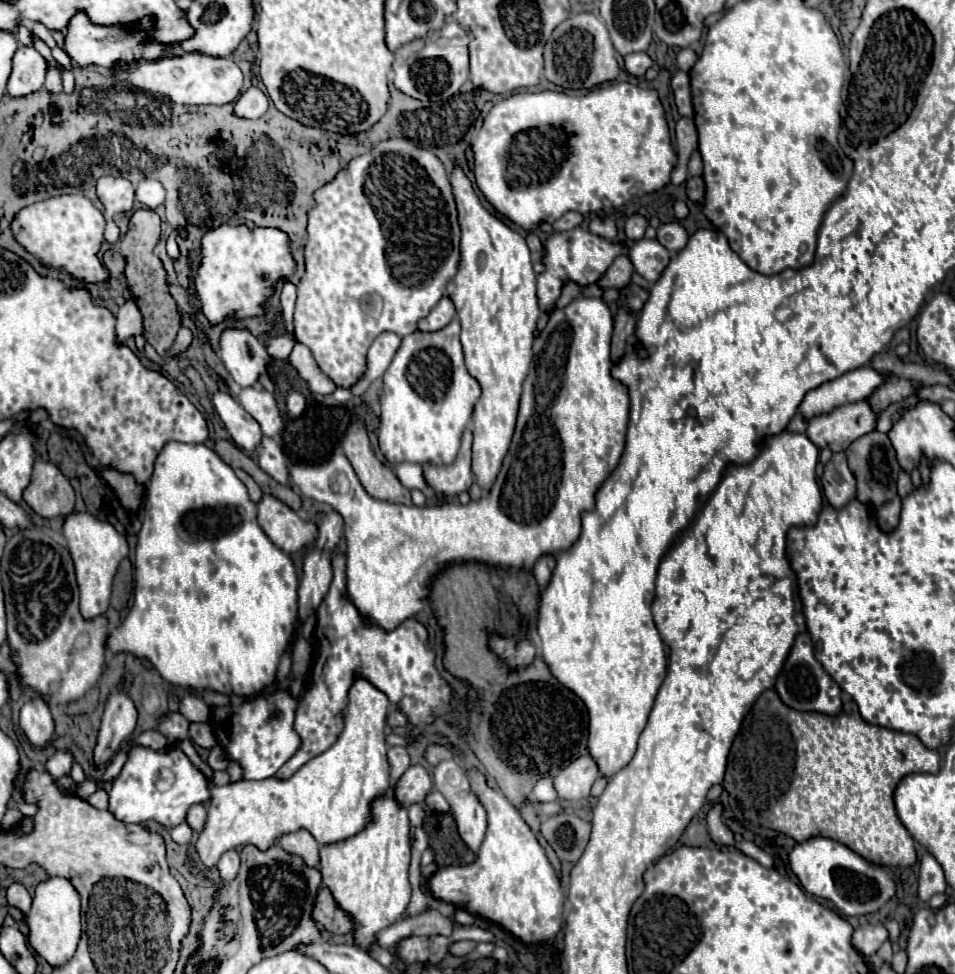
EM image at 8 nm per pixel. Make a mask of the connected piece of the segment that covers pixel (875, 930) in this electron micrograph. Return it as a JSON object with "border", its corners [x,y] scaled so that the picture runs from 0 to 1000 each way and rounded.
{"border":[[[924,949],[905,951],[905,953],[894,955],[894,959],[892,959],[894,973],[905,982],[915,979],[924,971],[924,967],[928,967],[928,965],[932,965],[932,959]]]}

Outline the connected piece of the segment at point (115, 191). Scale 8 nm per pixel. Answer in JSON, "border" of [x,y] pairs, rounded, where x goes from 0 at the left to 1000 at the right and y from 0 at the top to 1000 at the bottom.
{"border":[[[109,181],[103,185],[101,197],[111,214],[111,220],[136,220],[140,216],[142,193],[130,183]]]}

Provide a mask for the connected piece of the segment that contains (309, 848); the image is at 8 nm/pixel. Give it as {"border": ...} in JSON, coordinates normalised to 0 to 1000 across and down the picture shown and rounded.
{"border":[[[312,852],[312,854],[304,854],[299,858],[293,858],[291,867],[304,875],[304,877],[312,877],[318,881],[318,885],[323,889],[333,889],[333,864],[329,862],[329,858],[325,858],[325,854],[320,852]]]}

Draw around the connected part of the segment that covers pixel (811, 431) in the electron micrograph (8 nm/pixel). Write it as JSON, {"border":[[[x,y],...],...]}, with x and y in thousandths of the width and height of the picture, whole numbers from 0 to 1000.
{"border":[[[909,411],[884,415],[867,425],[852,427],[846,433],[846,450],[857,460],[869,460],[871,464],[884,464],[894,452],[917,441],[919,425]]]}

